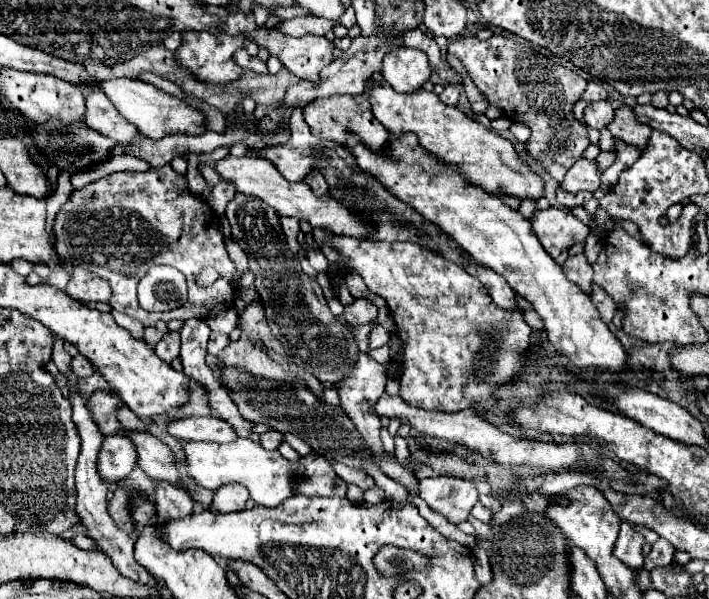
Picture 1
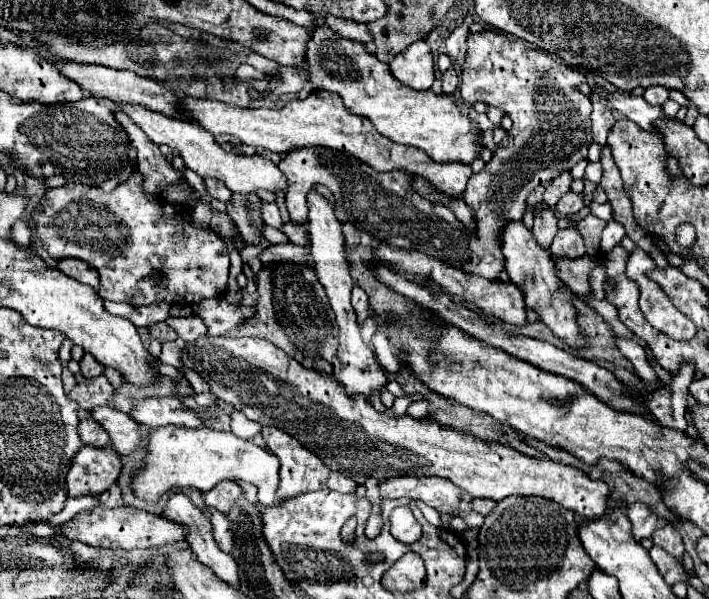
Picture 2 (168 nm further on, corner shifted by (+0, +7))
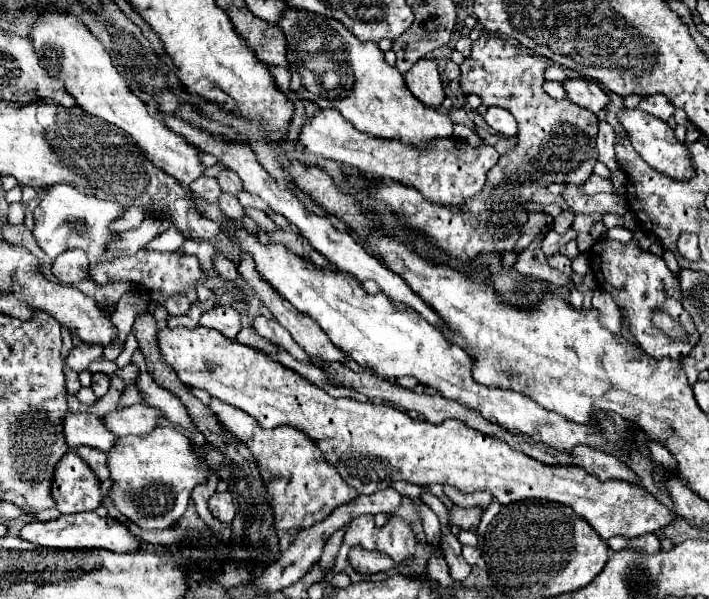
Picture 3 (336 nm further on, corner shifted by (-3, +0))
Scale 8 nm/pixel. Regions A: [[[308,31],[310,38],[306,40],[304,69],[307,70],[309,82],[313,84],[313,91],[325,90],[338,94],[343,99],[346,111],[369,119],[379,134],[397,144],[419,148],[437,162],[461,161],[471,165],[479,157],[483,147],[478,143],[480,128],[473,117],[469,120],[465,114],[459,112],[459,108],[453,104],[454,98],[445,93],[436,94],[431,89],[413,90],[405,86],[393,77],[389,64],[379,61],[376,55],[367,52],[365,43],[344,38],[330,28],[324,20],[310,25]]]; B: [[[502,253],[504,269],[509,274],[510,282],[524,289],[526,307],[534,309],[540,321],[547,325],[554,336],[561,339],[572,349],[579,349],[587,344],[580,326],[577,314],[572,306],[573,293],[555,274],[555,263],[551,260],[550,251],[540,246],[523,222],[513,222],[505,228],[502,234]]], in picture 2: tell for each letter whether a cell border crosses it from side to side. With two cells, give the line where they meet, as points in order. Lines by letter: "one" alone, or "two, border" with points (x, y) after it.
A: one
B: one

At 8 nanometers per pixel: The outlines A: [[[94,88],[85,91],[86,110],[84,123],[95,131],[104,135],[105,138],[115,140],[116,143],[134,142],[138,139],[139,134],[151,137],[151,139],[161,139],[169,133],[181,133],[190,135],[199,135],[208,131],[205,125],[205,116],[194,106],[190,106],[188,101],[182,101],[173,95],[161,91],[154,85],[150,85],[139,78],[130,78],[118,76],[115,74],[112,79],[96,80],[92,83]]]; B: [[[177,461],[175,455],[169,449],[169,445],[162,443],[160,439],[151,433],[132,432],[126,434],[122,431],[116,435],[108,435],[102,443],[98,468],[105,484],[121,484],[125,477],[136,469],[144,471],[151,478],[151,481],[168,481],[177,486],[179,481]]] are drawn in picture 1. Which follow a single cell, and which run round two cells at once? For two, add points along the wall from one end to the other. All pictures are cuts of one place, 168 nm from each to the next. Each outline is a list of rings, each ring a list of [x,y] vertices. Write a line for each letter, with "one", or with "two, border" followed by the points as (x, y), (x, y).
A: two, border (93, 88), (100, 90), (115, 109), (140, 133)
B: two, border (128, 434), (136, 449), (137, 468)

